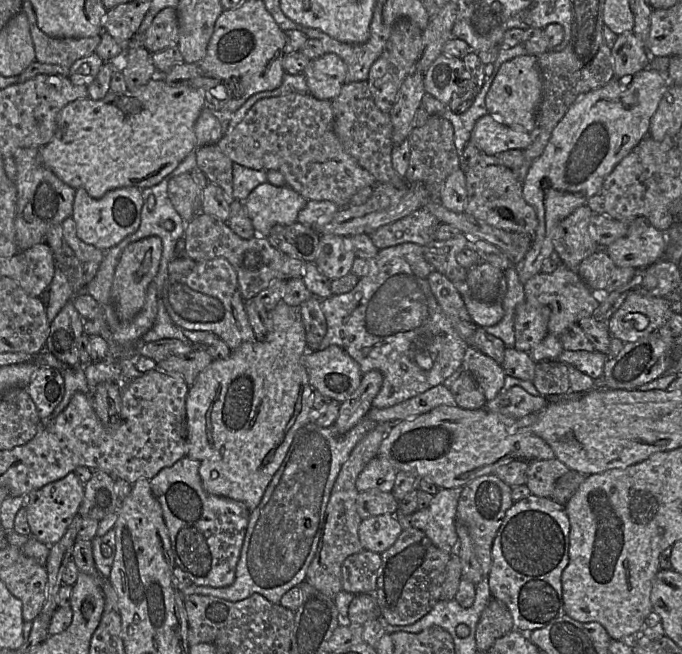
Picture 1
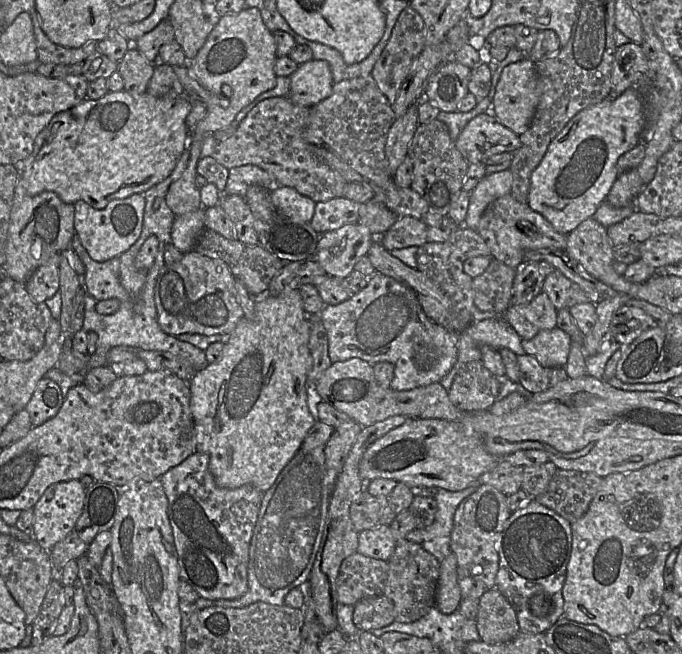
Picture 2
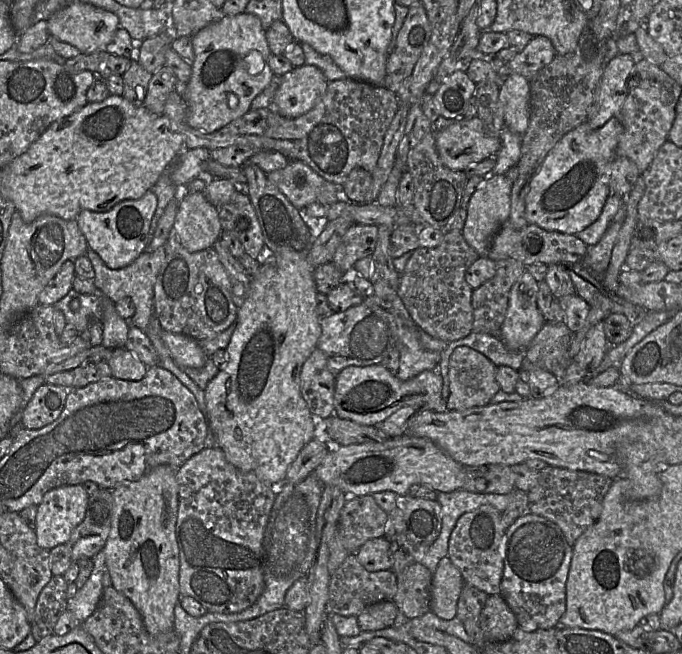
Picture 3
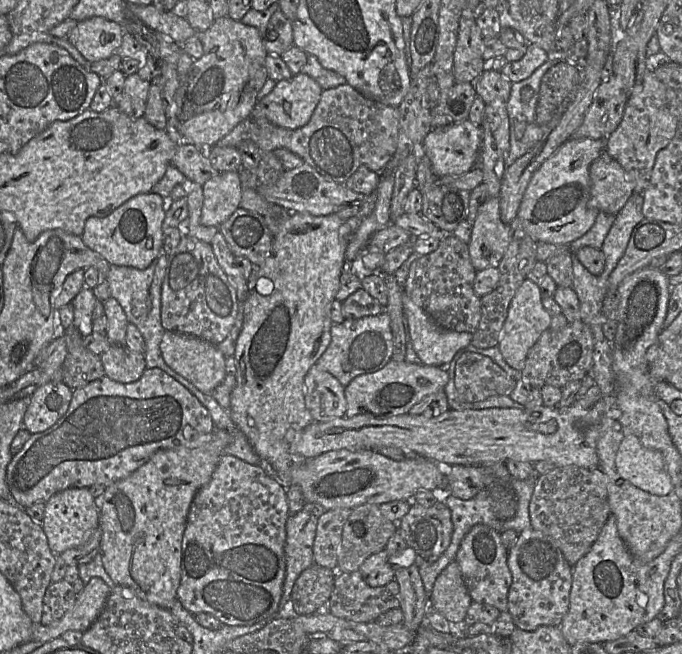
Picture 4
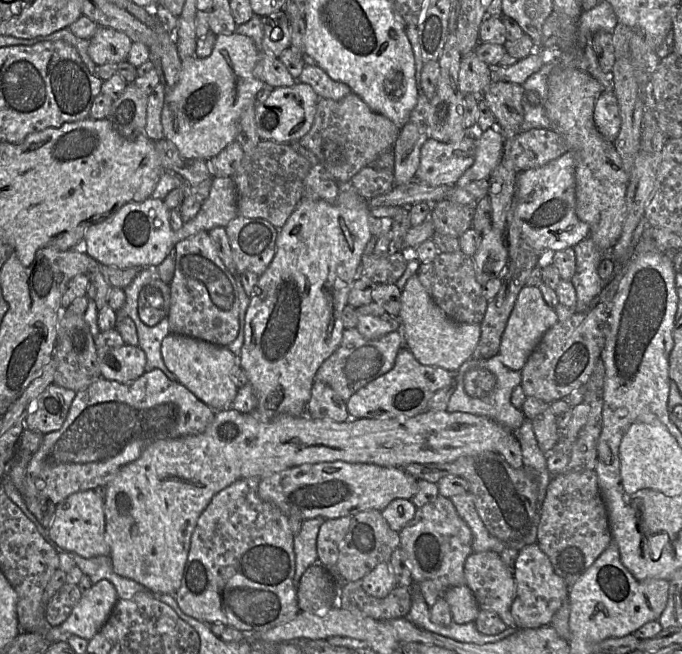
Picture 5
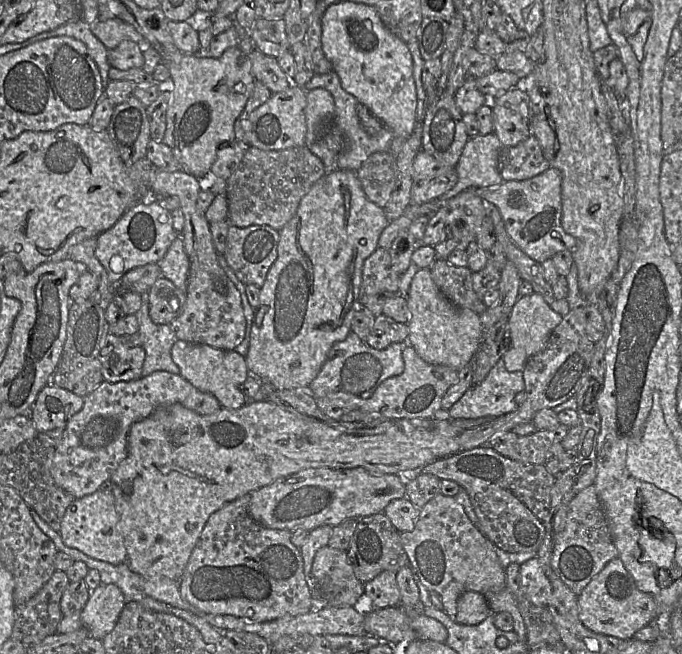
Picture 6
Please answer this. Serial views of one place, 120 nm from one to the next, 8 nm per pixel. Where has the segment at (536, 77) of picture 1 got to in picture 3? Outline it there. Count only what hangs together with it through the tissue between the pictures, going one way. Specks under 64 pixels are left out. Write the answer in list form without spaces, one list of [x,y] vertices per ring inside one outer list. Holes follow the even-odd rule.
[[[510,73],[503,79],[499,89],[505,126],[515,134],[524,135],[530,120],[530,80],[520,74]]]

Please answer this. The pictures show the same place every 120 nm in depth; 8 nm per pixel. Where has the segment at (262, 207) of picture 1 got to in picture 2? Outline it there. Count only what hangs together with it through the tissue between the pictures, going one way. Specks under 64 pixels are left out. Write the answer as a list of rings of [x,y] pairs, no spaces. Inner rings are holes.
[[[276,185],[270,190],[270,199],[280,214],[293,221],[309,223],[313,218],[316,202],[293,188]]]

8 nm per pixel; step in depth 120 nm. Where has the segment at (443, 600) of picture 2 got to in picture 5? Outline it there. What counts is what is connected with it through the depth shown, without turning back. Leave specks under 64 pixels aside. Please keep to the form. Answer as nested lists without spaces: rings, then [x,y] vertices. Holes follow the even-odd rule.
[[[463,585],[448,588],[443,597],[449,604],[453,622],[466,624],[476,620],[480,608],[469,587]]]

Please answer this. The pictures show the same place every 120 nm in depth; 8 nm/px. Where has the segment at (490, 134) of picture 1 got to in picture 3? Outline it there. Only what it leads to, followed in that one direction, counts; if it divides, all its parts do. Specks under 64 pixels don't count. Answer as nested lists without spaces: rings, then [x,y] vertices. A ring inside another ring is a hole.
[[[475,116],[473,118],[456,119],[449,126],[436,130],[436,147],[442,163],[452,170],[463,170],[495,157],[501,148],[501,140],[488,134],[482,120]]]

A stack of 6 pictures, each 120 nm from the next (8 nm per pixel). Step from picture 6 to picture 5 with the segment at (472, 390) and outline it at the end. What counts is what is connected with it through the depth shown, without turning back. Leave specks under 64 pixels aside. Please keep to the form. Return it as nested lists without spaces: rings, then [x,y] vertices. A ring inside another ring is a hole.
[[[498,353],[490,359],[477,360],[472,359],[467,361],[463,366],[460,367],[457,382],[454,392],[452,393],[450,400],[447,405],[448,412],[466,412],[478,416],[489,418],[503,427],[509,432],[514,432],[521,426],[525,421],[526,417],[521,409],[517,409],[511,402],[511,394],[515,387],[521,385],[522,373],[520,371],[513,371],[507,368],[502,363],[502,356]],[[476,368],[484,368],[493,373],[496,377],[496,384],[490,395],[483,398],[474,398],[469,396],[464,390],[463,378],[467,371]]]

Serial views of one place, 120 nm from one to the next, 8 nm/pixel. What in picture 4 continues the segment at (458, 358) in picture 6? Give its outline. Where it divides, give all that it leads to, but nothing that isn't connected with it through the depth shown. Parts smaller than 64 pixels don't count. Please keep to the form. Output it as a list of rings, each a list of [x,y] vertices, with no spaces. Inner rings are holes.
[[[405,293],[403,308],[413,348],[423,365],[440,367],[449,364],[460,349],[471,344],[473,333],[441,328]]]

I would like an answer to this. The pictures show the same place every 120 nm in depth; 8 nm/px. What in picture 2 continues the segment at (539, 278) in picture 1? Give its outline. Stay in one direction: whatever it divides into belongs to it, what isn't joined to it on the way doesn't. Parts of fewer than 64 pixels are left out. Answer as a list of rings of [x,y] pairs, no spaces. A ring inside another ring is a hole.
[[[556,270],[545,277],[542,292],[548,295],[557,311],[590,301],[579,285]]]

